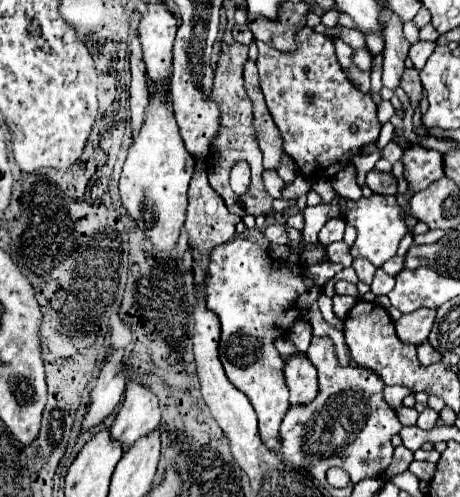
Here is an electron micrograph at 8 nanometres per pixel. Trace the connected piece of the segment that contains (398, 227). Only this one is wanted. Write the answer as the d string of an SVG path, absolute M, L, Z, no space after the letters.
M371 194L369 198L361 196L359 200L347 200L345 222L357 230L357 240L351 248L353 258L367 258L377 268L395 256L401 238L407 234L407 228L401 220L403 208L397 204L395 196L385 194Z

